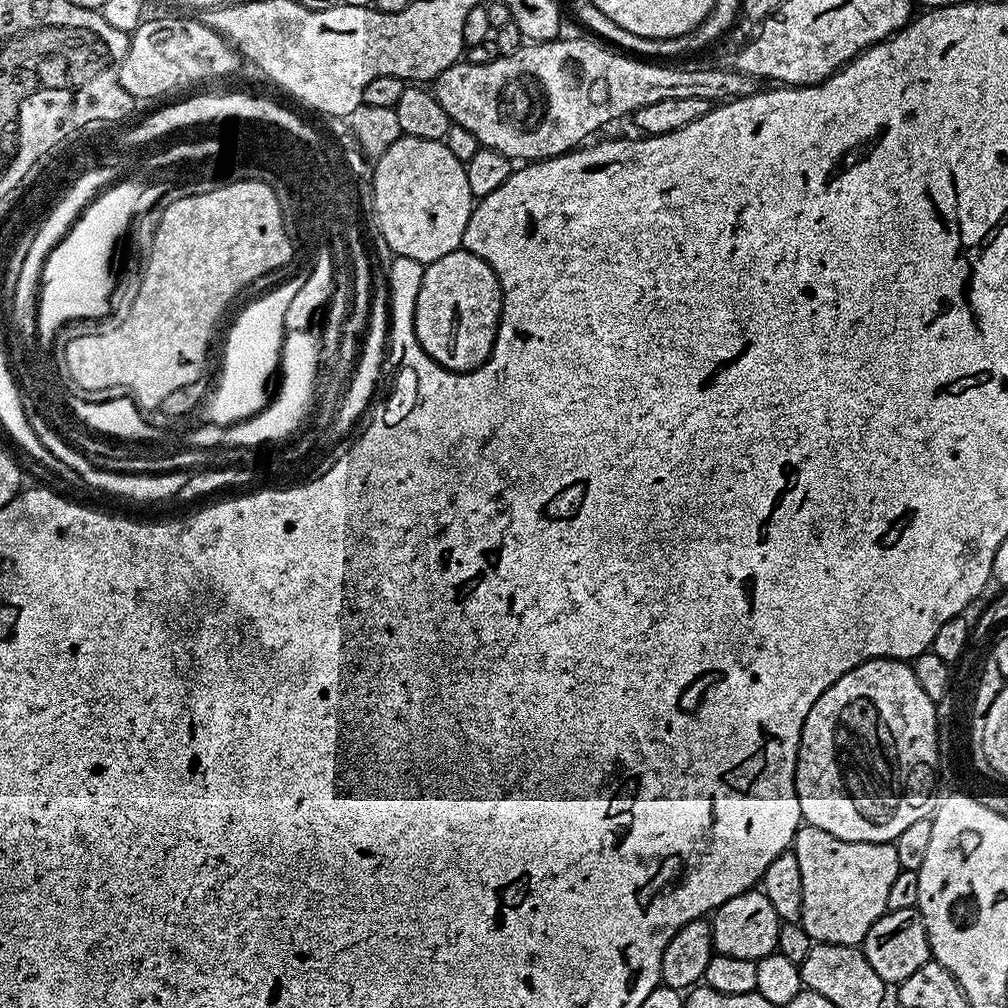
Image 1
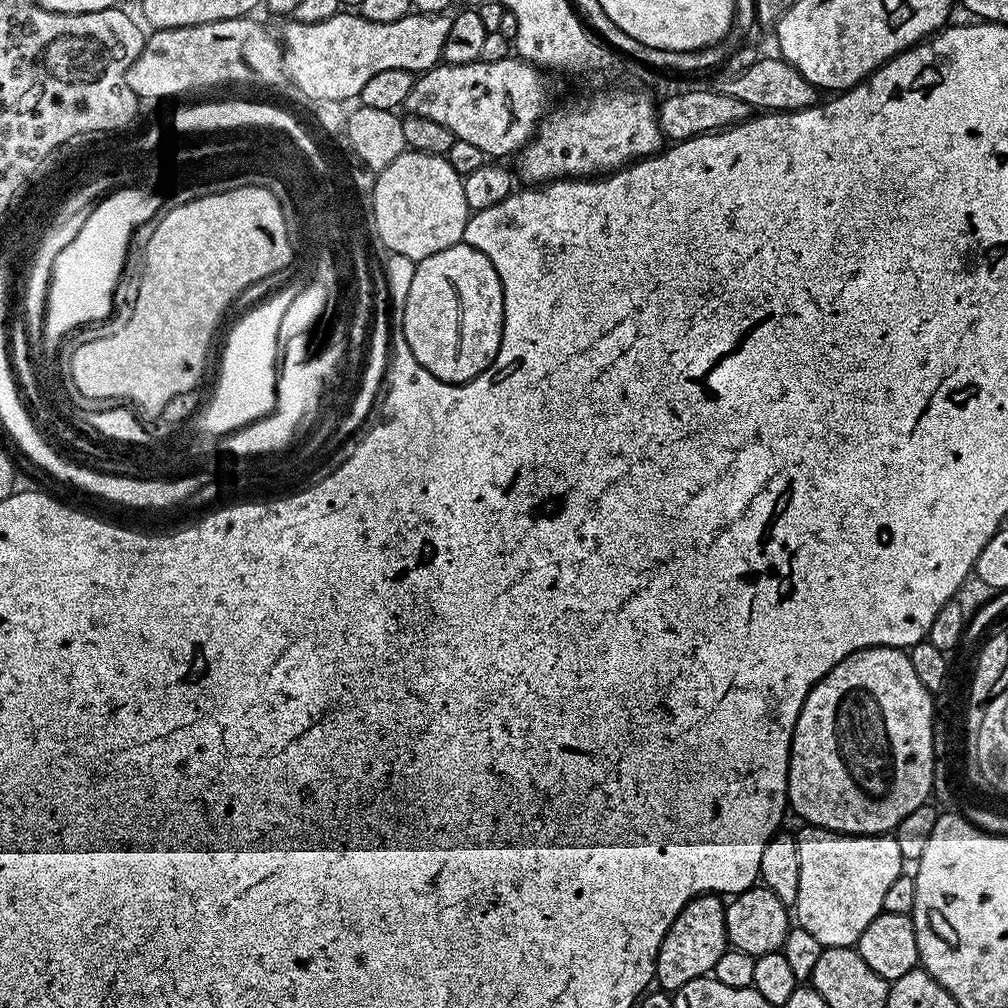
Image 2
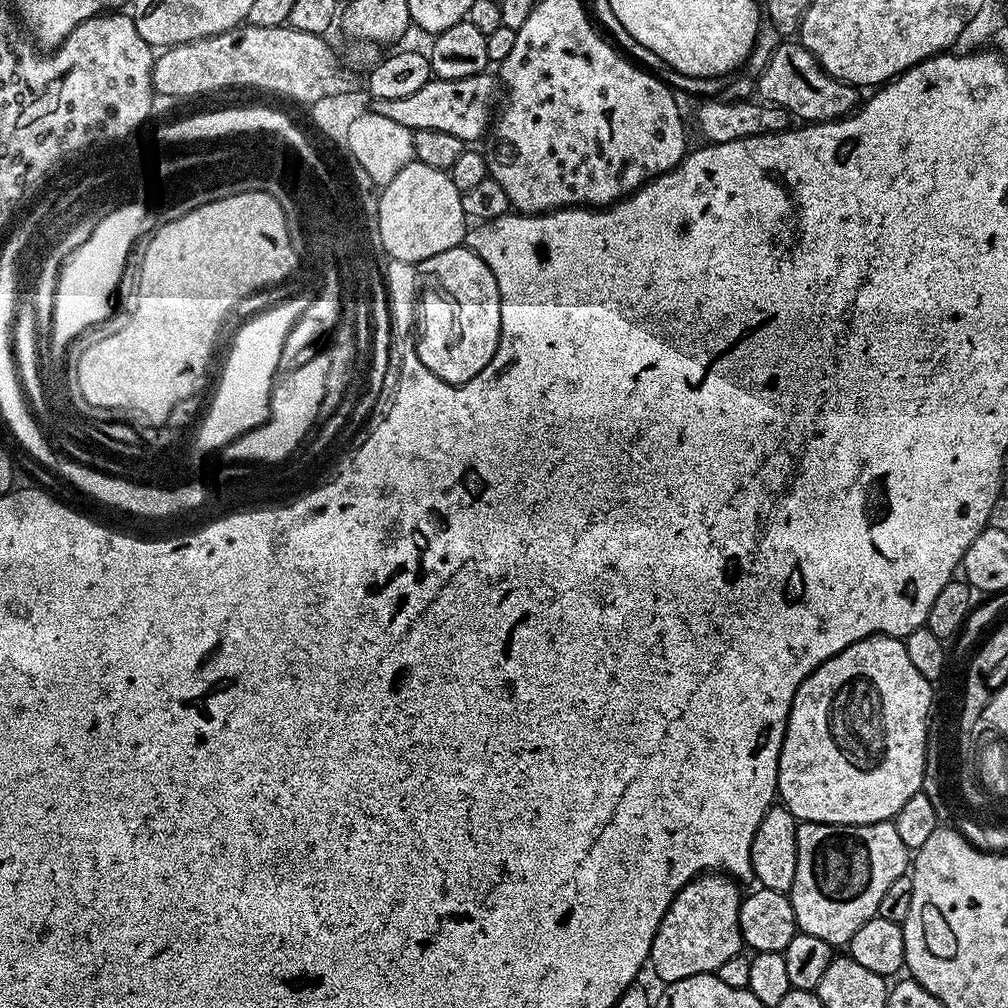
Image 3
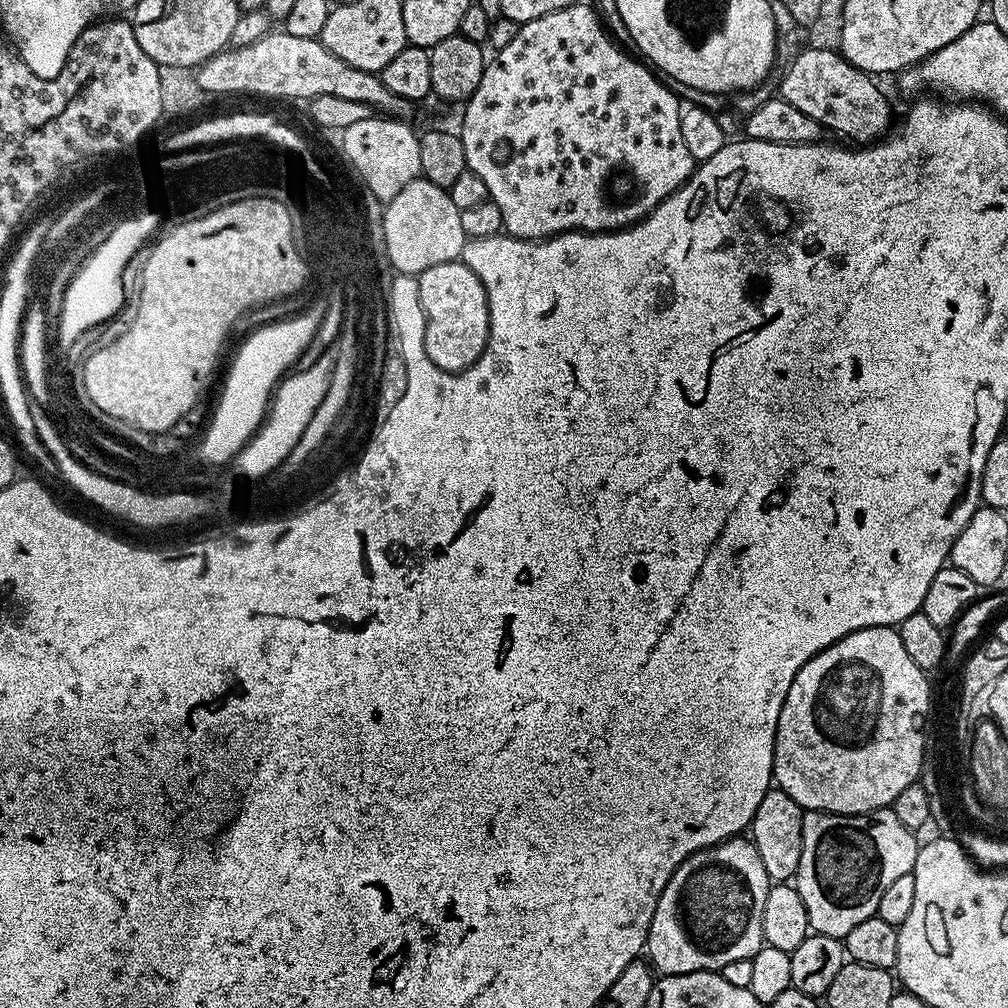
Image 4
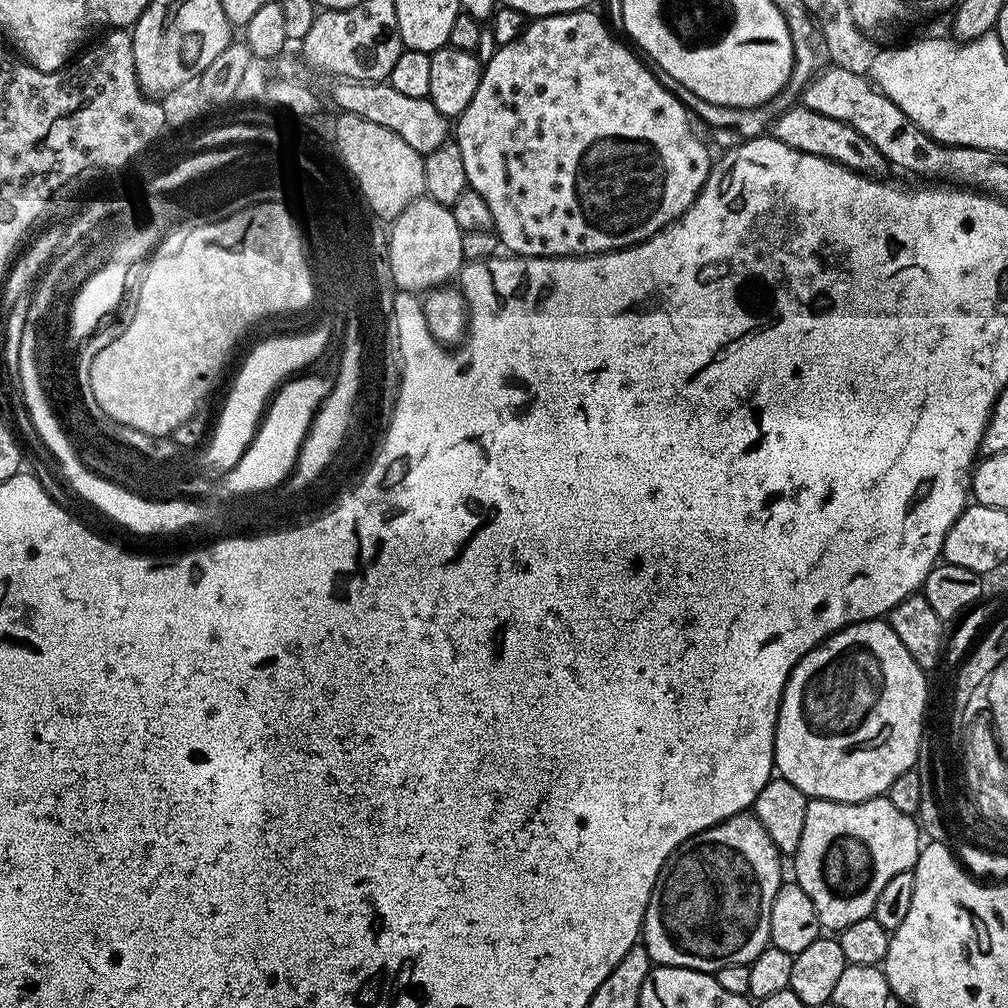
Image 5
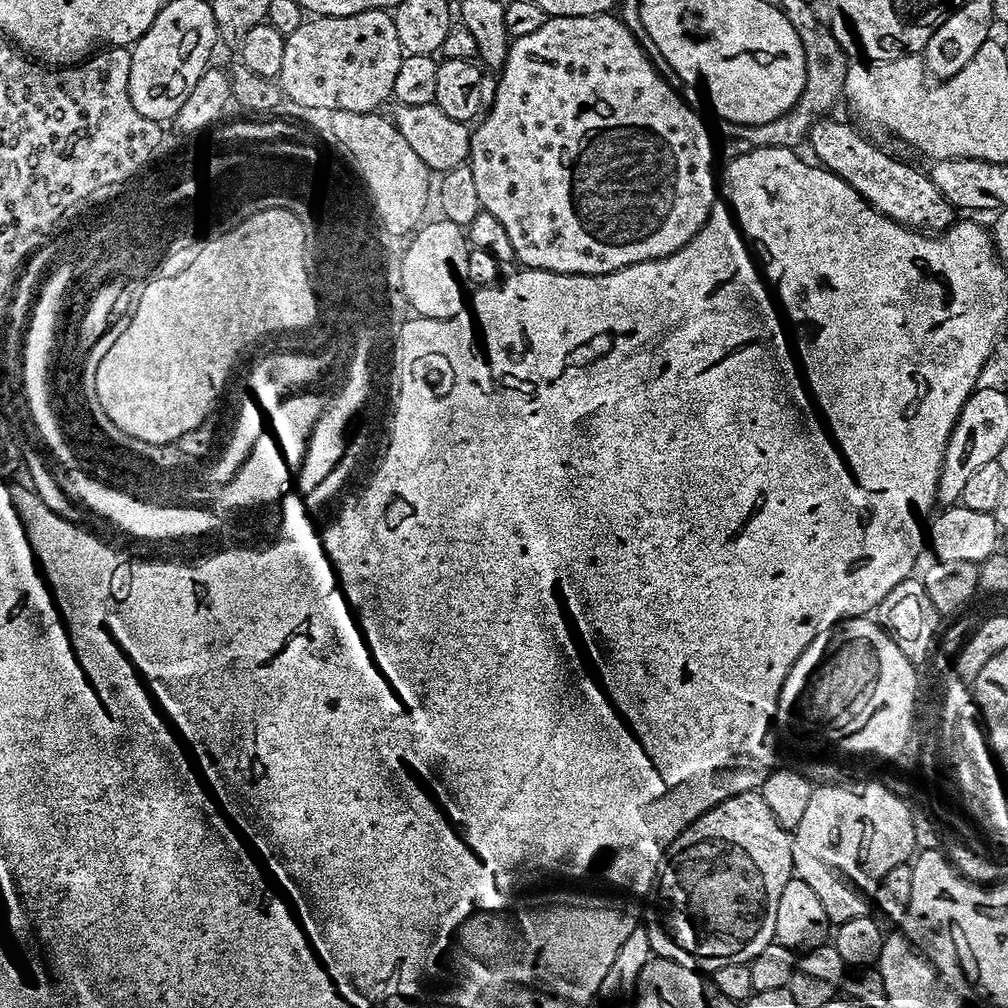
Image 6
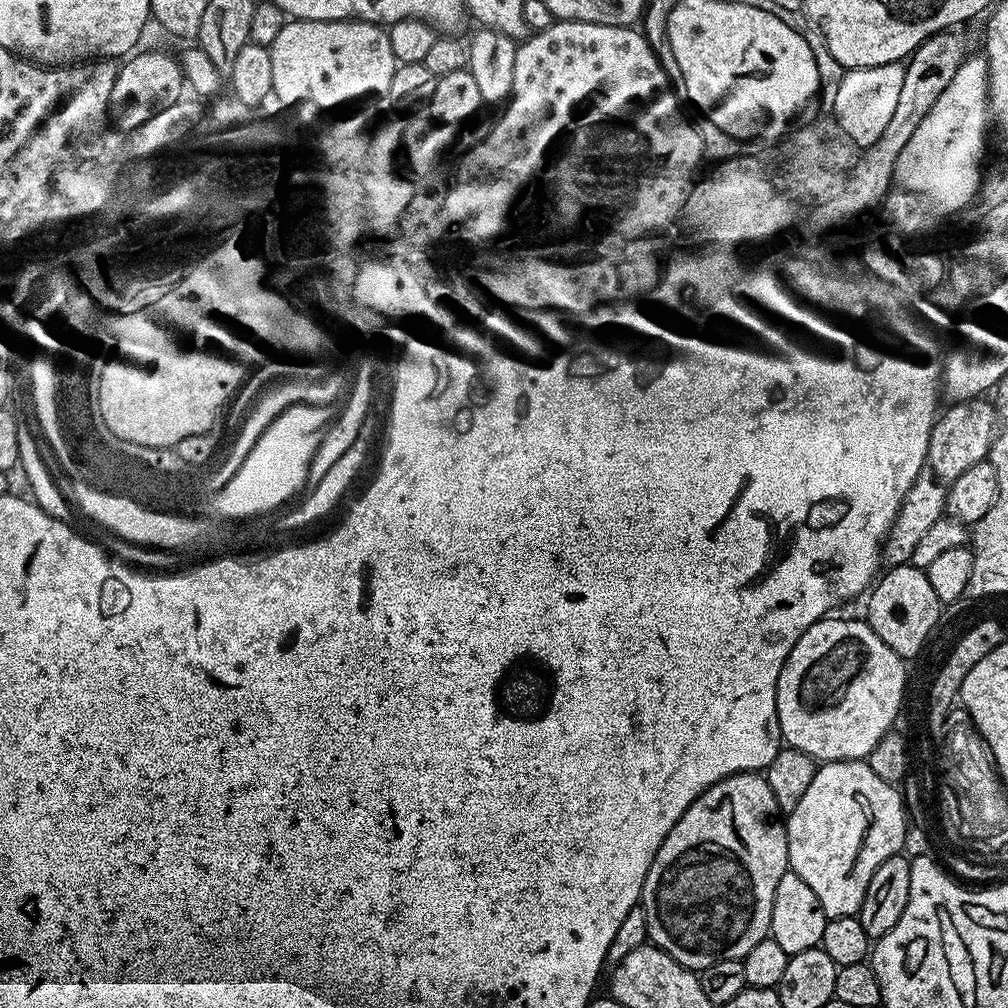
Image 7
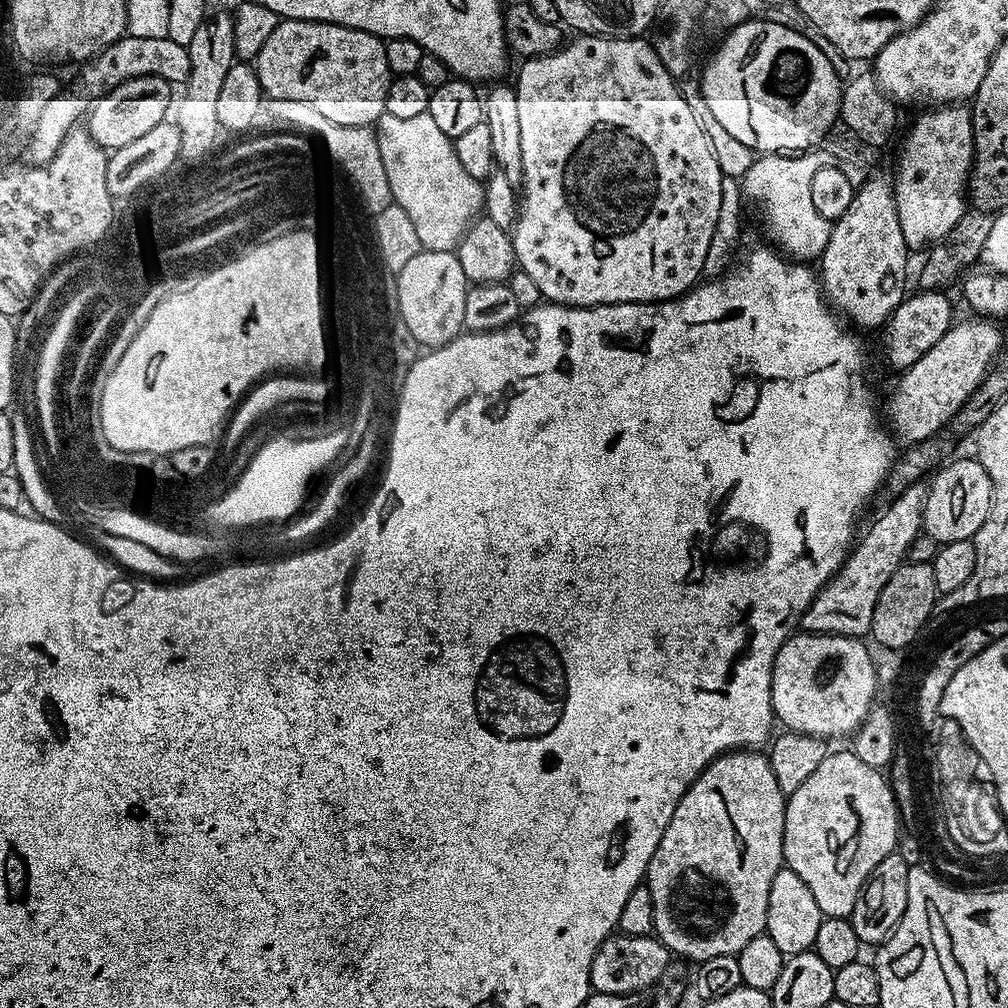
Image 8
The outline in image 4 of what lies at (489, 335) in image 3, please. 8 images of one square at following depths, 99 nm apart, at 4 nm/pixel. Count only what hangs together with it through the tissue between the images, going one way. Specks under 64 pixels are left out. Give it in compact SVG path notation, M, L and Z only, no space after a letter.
M451 260L420 272L416 285L420 308L425 316L423 344L427 357L446 372L463 371L481 356L489 338L489 304L481 280L462 260Z

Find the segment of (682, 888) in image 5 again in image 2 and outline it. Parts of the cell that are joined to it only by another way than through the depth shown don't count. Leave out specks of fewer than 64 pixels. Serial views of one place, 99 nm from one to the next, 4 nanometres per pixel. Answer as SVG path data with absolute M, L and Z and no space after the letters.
M719 895L695 896L681 910L678 918L674 918L656 959L654 980L663 991L675 994L682 986L686 986L686 982L699 976L709 975L715 969L718 958L722 958L722 954L730 947L725 907L725 901Z

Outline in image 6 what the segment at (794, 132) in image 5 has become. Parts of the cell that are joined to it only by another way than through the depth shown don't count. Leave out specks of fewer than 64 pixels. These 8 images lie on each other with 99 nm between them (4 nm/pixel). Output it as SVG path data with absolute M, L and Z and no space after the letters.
M816 118L807 129L808 144L812 147L812 152L817 161L828 171L838 174L850 186L854 186L854 190L858 194L862 194L862 198L874 210L881 212L886 218L890 218L894 222L901 224L903 228L912 228L915 232L923 232L925 234L943 234L945 230L951 228L958 219L957 209L952 207L950 201L944 197L942 190L938 190L938 186L934 186L934 182L928 177L927 171L915 168L912 164L903 164L900 160L895 160L888 152L883 152L876 144L871 144L865 133L861 131L855 123L847 124L844 120L820 120L824 118Z

